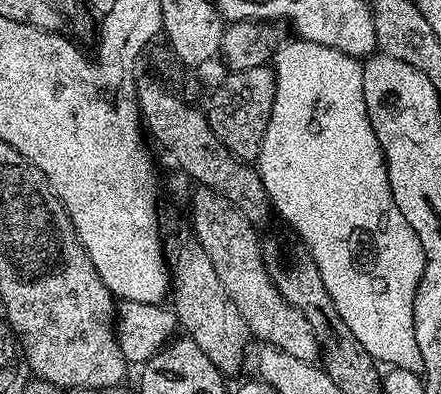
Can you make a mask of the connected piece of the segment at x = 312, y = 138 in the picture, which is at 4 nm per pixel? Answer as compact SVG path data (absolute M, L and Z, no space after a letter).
M292 41L286 46L284 43L276 51L271 62L274 76L277 78L274 107L271 110L266 135L263 136L262 148L255 161L255 169L261 173L272 209L276 213L277 210L281 213L282 220L294 230L292 233L309 249L309 254L319 268L319 276L323 276L323 284L331 296L331 304L335 304L335 312L339 312L339 316L343 316L343 324L347 324L347 328L351 328L351 336L355 336L355 340L359 340L359 344L363 344L363 348L367 348L367 352L371 352L371 356L378 364L384 364L389 368L407 368L411 372L421 374L425 365L423 356L419 352L419 343L415 340L413 305L423 276L425 253L423 244L419 244L419 236L415 236L415 228L411 228L411 224L407 224L407 216L403 216L399 204L395 204L395 196L391 196L391 184L385 167L385 153L381 151L381 145L375 136L375 128L371 128L367 104L363 100L362 63L335 48L327 48L327 44Z

